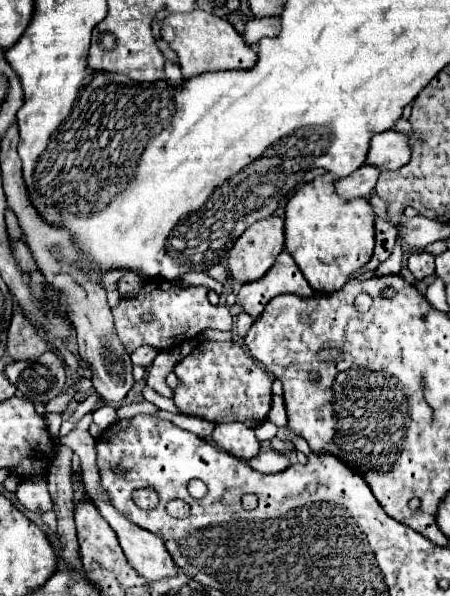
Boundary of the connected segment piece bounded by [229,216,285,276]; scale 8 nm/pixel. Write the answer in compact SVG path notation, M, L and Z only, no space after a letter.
M269 216L267 220L255 222L237 238L229 254L229 272L237 276L237 268L249 268L255 258L277 258L283 250L283 220Z

